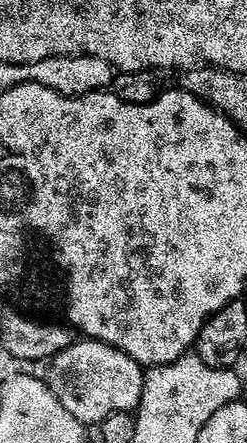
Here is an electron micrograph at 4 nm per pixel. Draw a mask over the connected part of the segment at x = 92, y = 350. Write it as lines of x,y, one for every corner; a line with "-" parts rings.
93,340
75,341
64,352
49,363
50,391
58,397
60,404
76,416
83,424
101,424
114,413
137,411
144,396
146,370
132,356
120,352
117,346

